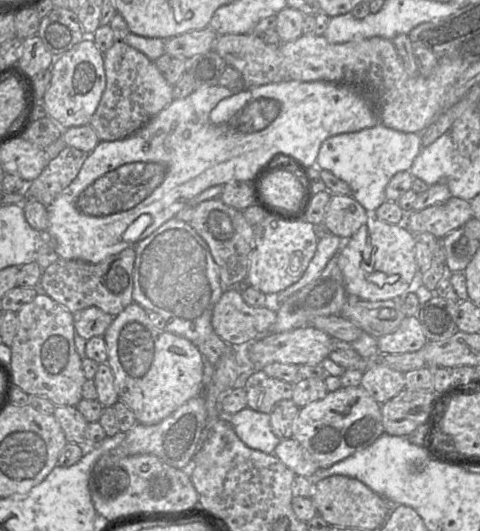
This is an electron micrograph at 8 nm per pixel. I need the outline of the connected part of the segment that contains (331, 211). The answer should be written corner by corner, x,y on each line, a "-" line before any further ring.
332,194
323,229
345,241
354,236
372,215
351,195

